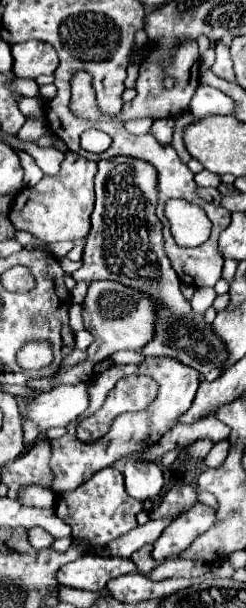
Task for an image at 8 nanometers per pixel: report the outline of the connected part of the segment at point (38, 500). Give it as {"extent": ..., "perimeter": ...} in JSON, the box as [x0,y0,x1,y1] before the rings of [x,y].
{"extent":[19,485,56,509],"perimeter":[[[36,485],[25,487],[19,494],[21,504],[42,509],[54,508],[56,500],[53,492]]]}

